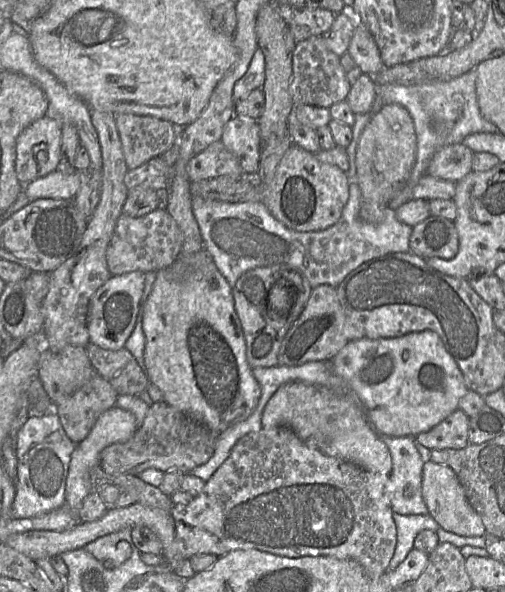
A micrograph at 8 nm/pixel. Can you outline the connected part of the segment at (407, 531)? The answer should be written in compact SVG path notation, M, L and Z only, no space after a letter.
M393 513L396 526L396 547L387 571L396 569L414 548L414 540L423 530L437 532L439 524L430 515L400 515Z

